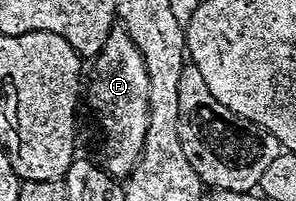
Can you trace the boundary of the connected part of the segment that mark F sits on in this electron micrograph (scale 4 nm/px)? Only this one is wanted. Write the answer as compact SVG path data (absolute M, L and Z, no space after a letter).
M114 25L103 49L92 60L93 80L88 80L87 95L89 91L89 107L93 110L93 115L97 118L97 123L101 126L101 159L99 166L108 175L121 181L125 176L133 172L133 167L139 161L143 141L147 137L147 121L149 120L149 102L147 101L147 65L143 65L143 53L131 41L131 37L126 33L124 27Z

